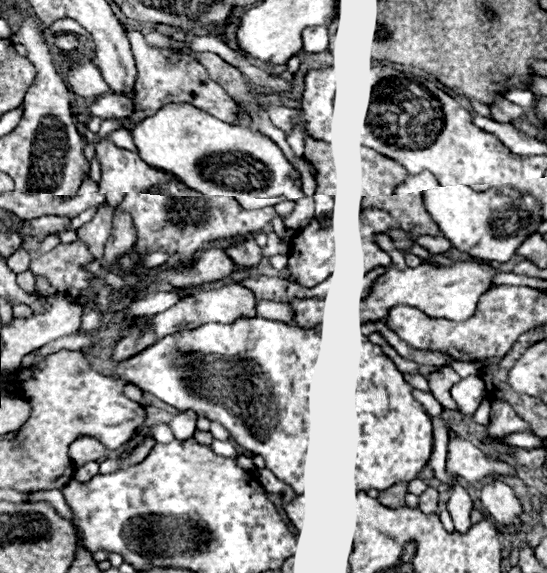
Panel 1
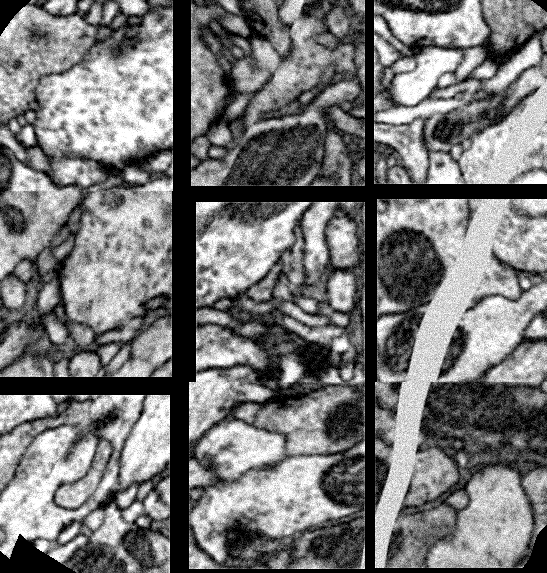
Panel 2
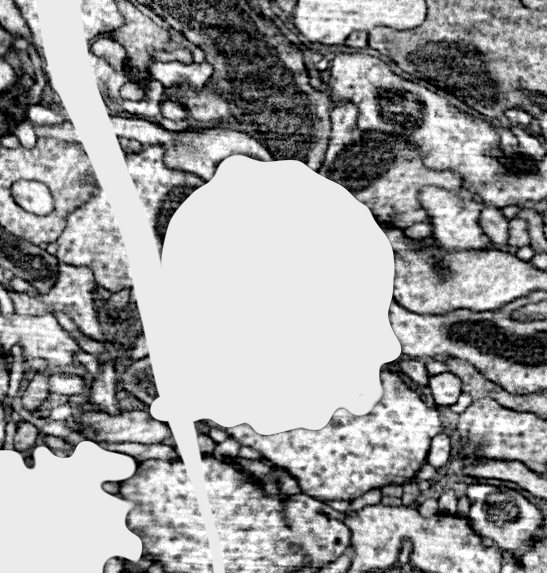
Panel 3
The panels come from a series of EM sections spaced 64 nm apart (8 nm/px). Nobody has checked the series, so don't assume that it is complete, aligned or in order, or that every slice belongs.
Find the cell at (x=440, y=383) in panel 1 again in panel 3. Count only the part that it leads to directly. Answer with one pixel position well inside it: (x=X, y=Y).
(x=417, y=372)

